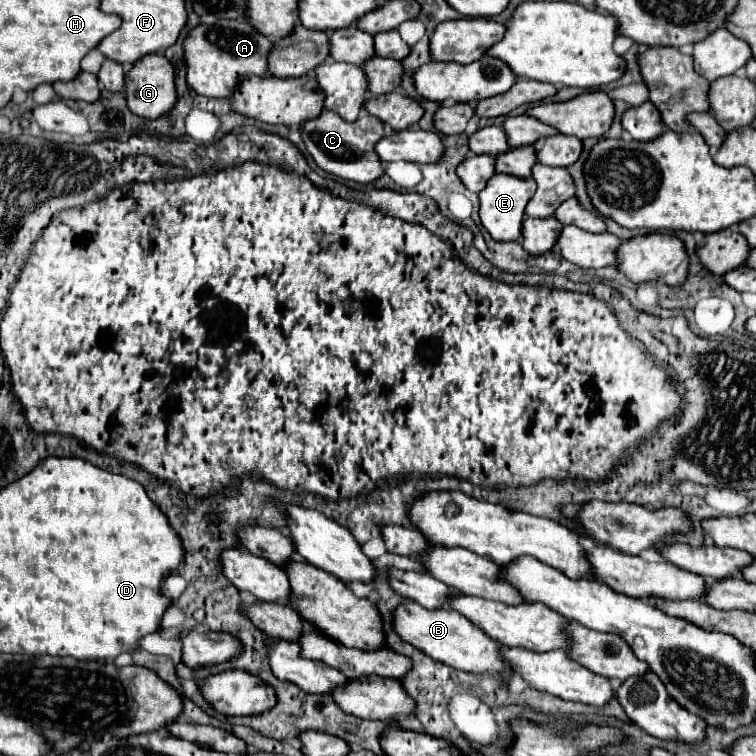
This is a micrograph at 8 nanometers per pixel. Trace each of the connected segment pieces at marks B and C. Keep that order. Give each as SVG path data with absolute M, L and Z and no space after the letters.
M413 601L401 603L391 617L393 631L405 641L429 655L435 661L441 661L453 669L461 669L467 673L493 673L501 675L509 671L509 665L499 655L499 643L487 637L481 629L473 627L463 615L453 609L425 609Z
M323 109L323 113L319 117L303 123L301 135L303 135L305 147L313 155L315 163L331 175L359 181L365 185L373 183L385 175L385 167L383 167L381 159L377 159L377 153L373 151L373 147L375 147L377 139L383 139L387 135L387 131L385 131L385 125L377 117L373 117L365 111L357 121L349 123L349 121L341 119L339 115L333 115L333 111Z

